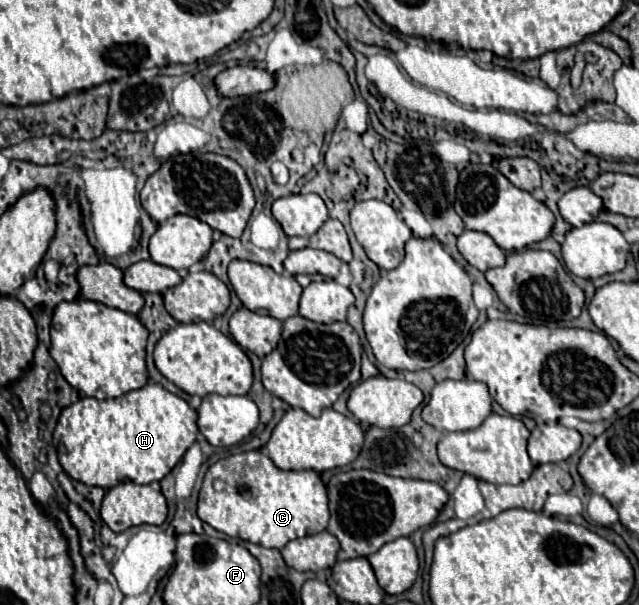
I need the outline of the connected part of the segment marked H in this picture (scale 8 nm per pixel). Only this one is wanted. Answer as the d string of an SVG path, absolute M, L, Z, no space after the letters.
M146 384L112 400L84 396L64 408L54 430L54 446L70 478L108 490L126 478L136 484L162 480L196 442L196 434L196 412L188 402L158 384Z

